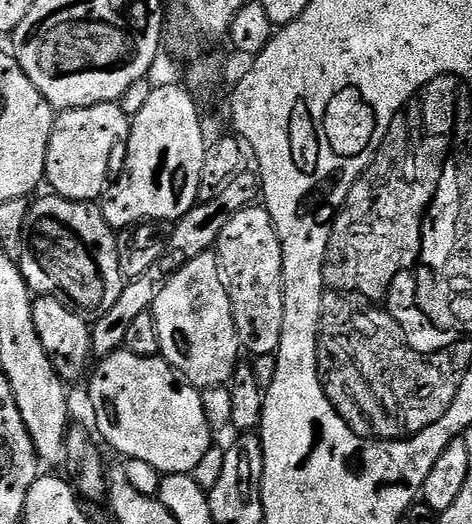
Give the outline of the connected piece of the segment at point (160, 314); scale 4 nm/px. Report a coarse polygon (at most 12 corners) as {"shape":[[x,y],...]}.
{"shape":[[213,251],[158,288],[159,353],[199,390],[240,345]]}

